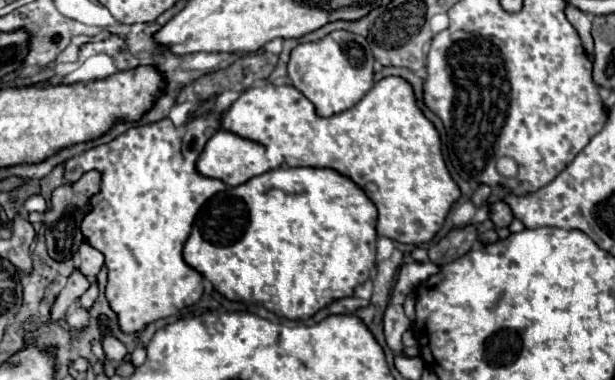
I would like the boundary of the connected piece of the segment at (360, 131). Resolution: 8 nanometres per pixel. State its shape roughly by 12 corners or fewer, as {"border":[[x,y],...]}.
{"border":[[401,78],[331,118],[253,86],[197,172],[227,186],[331,168],[419,246],[461,194]]}

